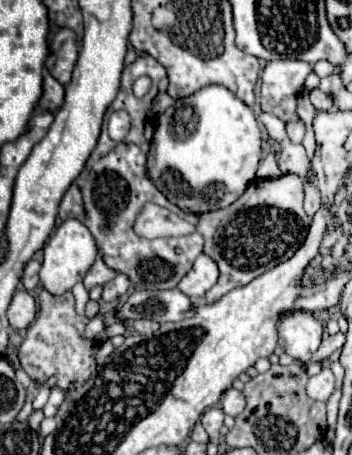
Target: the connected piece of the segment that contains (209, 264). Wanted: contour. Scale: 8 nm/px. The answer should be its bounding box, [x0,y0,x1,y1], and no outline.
[178,253,218,299]

